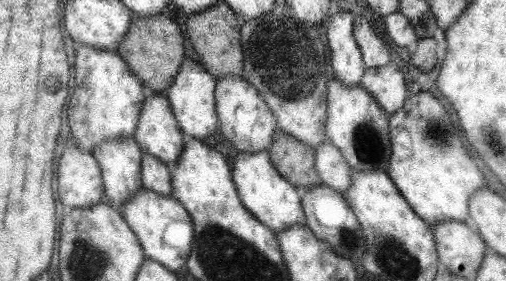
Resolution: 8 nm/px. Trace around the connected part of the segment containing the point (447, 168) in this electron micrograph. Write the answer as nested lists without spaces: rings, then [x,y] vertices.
[[[419,91],[418,94],[408,97],[399,110],[388,115],[388,135],[391,139],[391,159],[388,160],[385,173],[395,183],[404,201],[427,222],[432,233],[436,224],[444,220],[468,223],[468,196],[482,188],[482,173],[476,169],[466,151],[466,143],[456,129],[456,119],[450,121],[446,109],[432,95]]]

